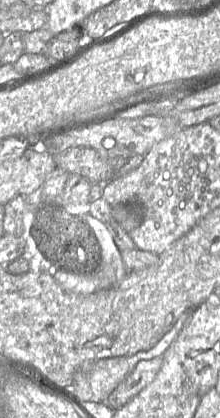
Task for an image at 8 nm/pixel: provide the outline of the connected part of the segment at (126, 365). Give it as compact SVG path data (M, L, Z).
M184 313L160 341L148 350L131 356L100 359L90 364L88 381L93 395L98 396L97 401L105 400L140 361L162 356L188 323L190 316L191 313Z

